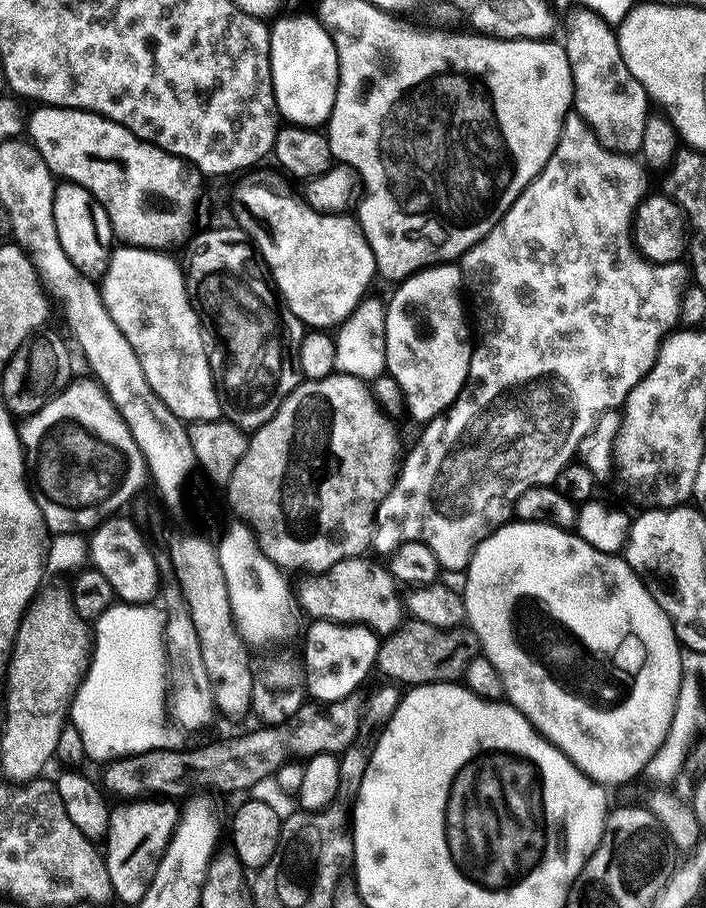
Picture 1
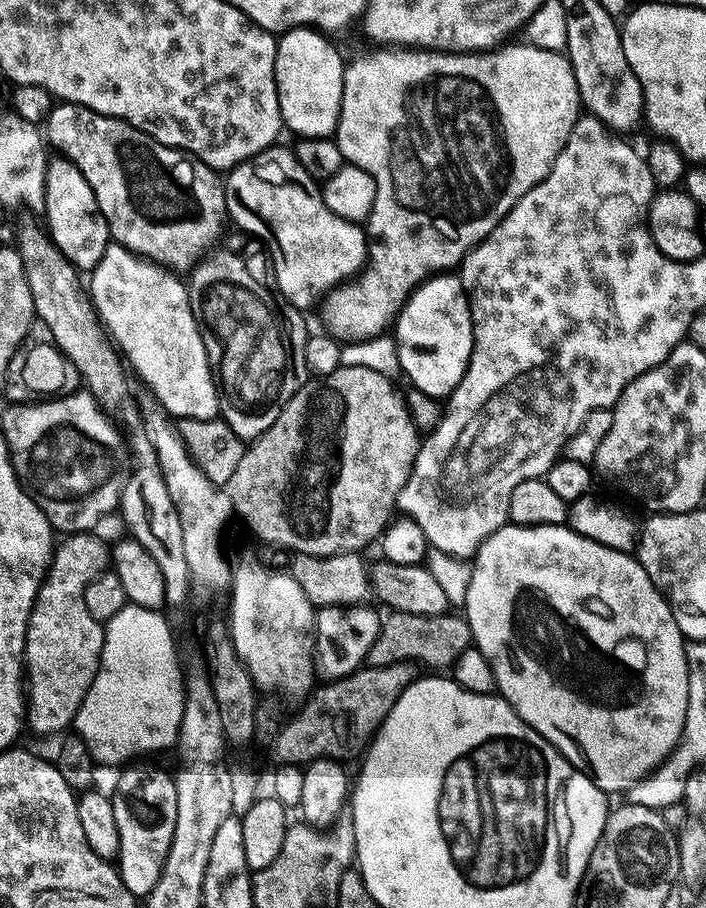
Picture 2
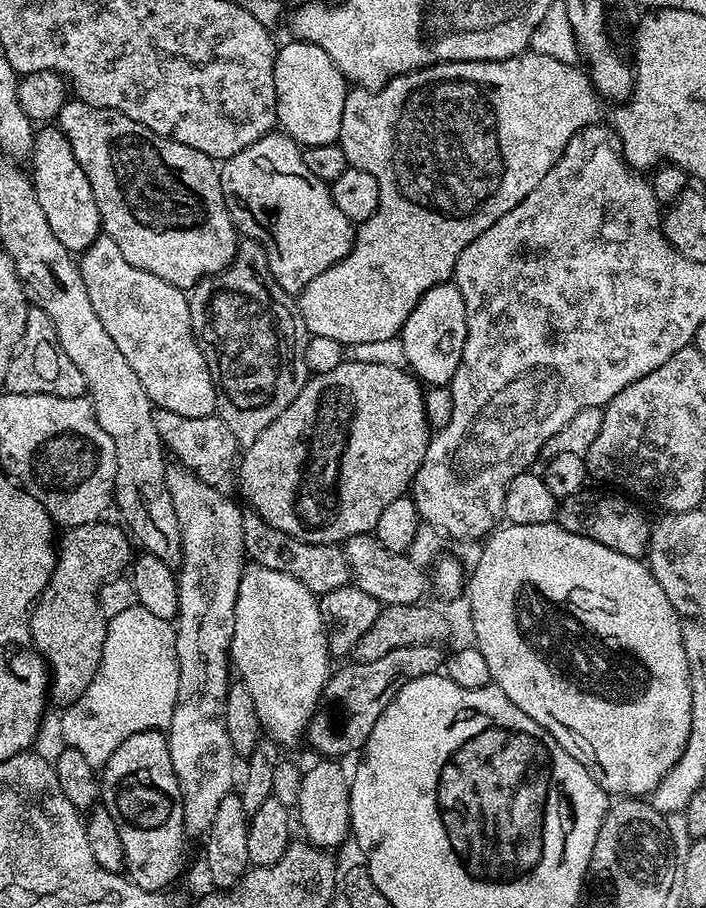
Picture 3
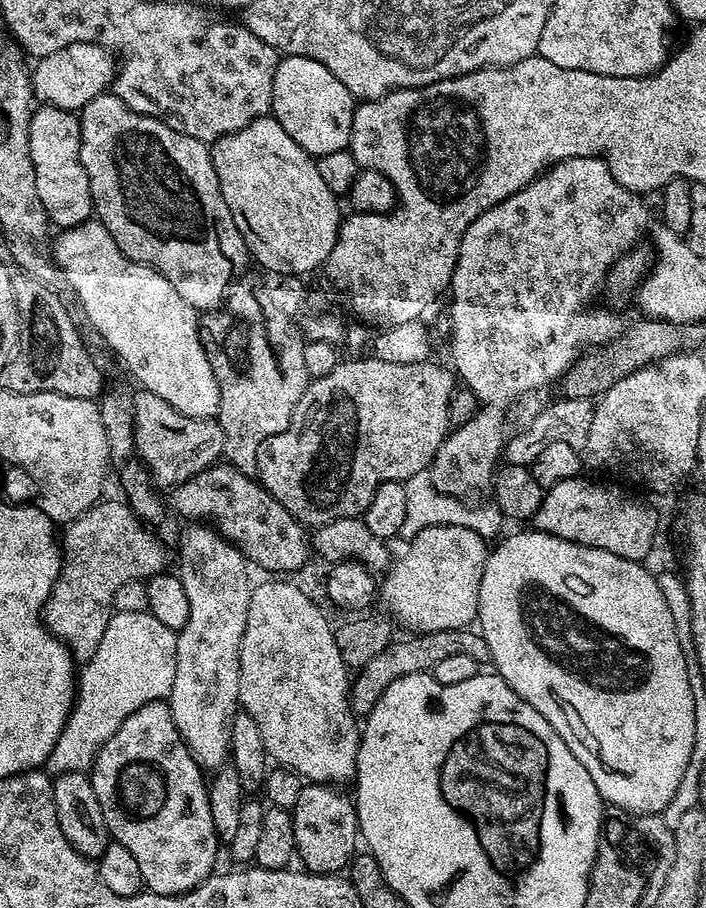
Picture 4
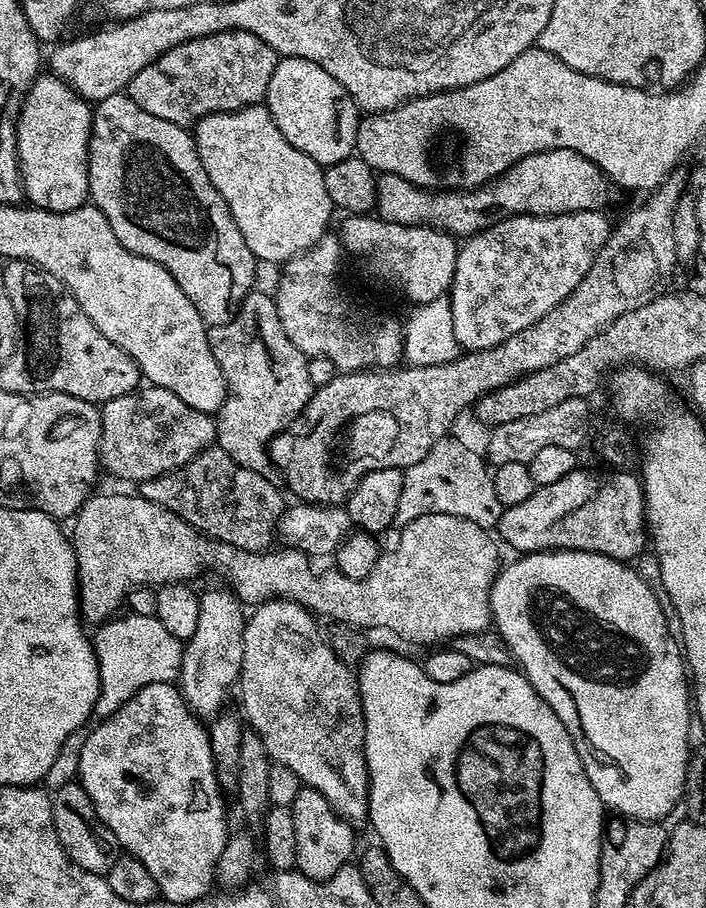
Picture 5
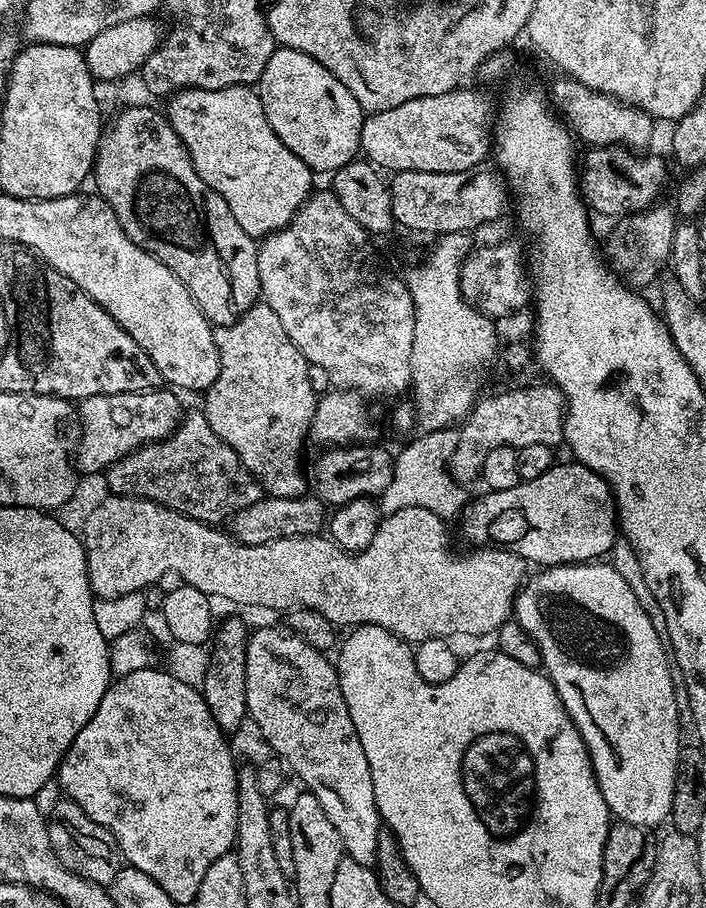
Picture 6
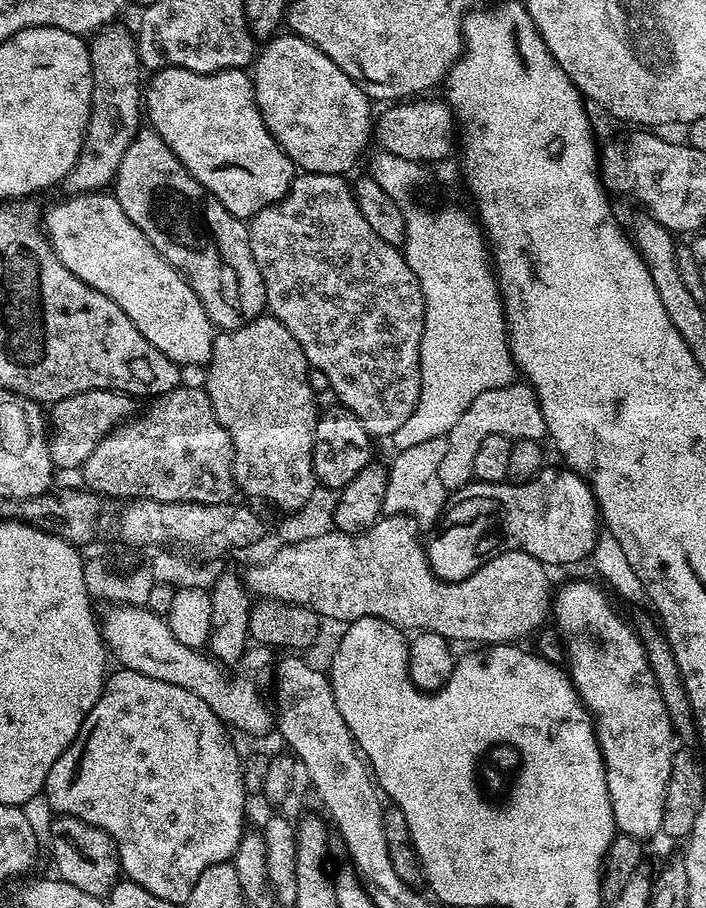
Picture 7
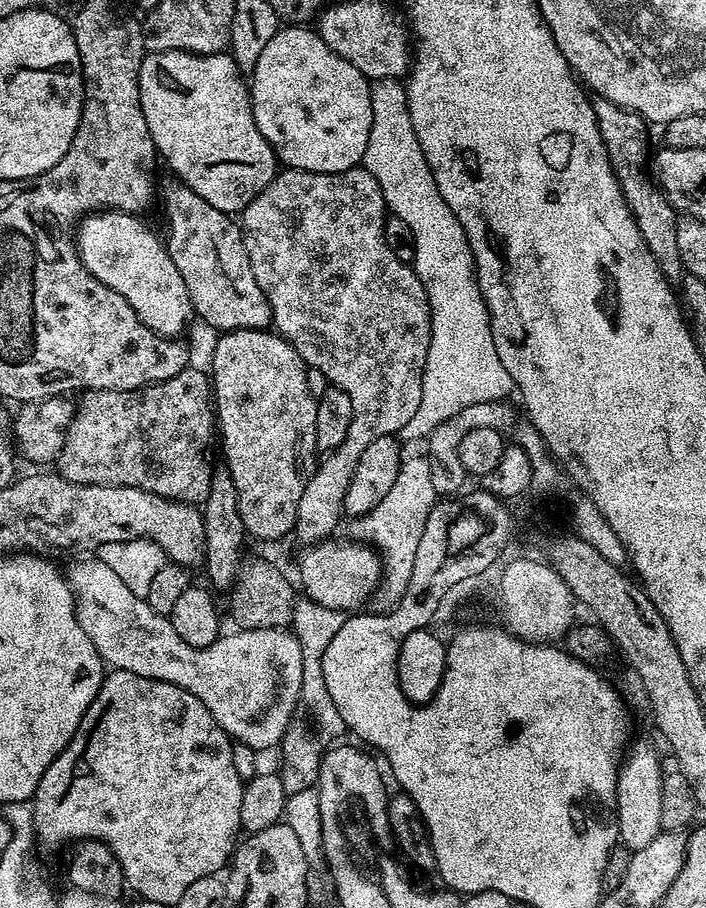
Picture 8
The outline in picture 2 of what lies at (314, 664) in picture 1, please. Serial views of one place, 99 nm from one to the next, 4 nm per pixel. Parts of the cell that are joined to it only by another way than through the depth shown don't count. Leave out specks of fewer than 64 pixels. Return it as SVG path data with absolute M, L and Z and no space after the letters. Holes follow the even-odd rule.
M368 607L316 608L316 651L312 654L312 664L321 681L340 680L359 670L367 661L368 651L370 646L374 646L374 638L378 638L382 623L381 613Z

